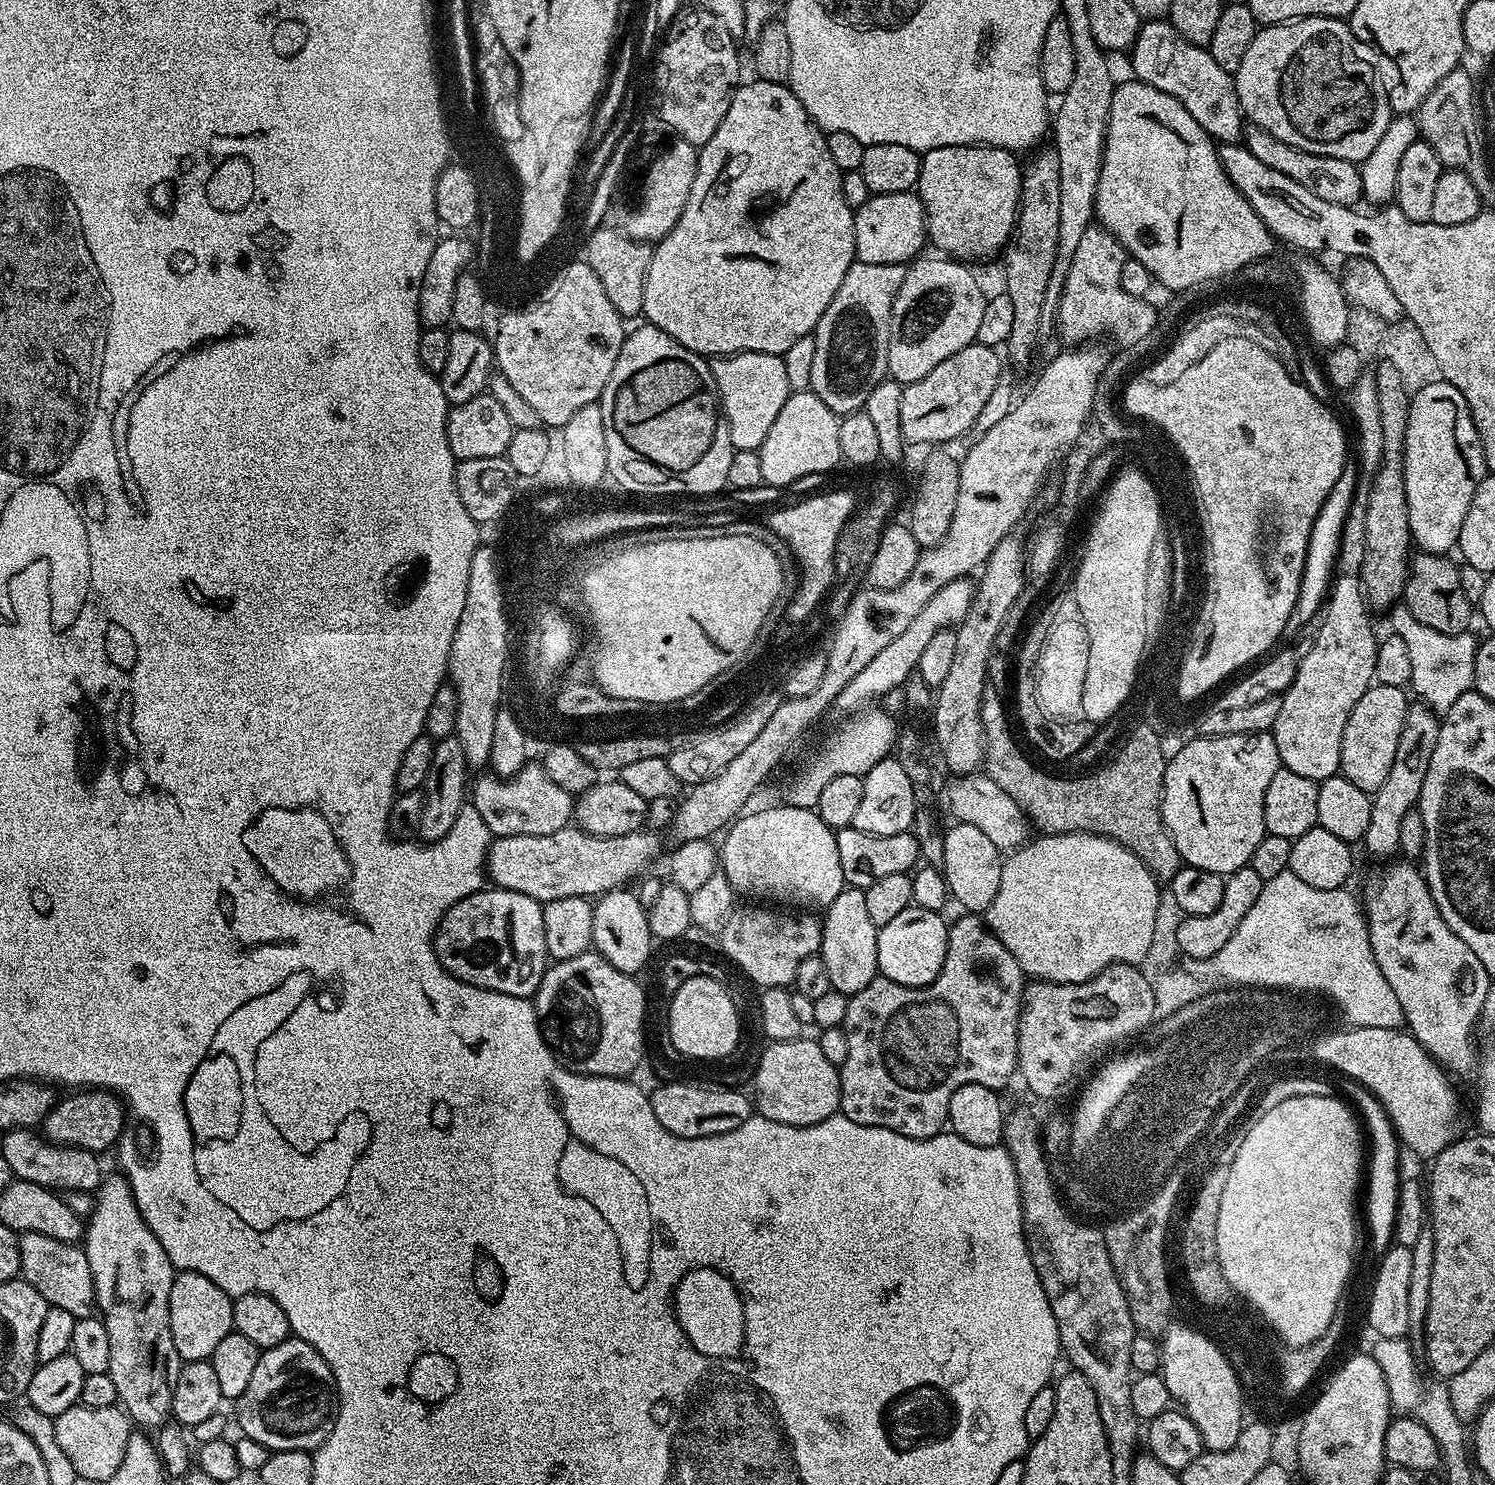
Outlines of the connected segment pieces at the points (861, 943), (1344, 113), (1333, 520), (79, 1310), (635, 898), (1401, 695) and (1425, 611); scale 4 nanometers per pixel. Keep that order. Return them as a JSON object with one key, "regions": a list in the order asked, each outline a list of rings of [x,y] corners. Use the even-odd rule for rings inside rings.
{"regions":[[[[845,887],[822,916],[822,938],[818,955],[826,962],[832,991],[851,998],[858,990],[866,990],[878,975],[876,967],[876,933],[874,922],[866,910],[866,894],[862,888]]],[[[1305,16],[1302,20],[1261,27],[1256,33],[1254,42],[1250,42],[1250,47],[1246,49],[1246,55],[1242,58],[1242,66],[1238,66],[1238,70],[1234,73],[1240,111],[1249,125],[1274,134],[1274,138],[1286,142],[1292,148],[1297,148],[1310,154],[1318,154],[1319,156],[1363,162],[1370,154],[1370,150],[1374,150],[1374,146],[1378,146],[1382,134],[1386,134],[1386,126],[1391,122],[1394,115],[1386,98],[1386,90],[1382,90],[1382,82],[1376,67],[1377,55],[1375,48],[1371,48],[1369,44],[1362,42],[1352,33],[1351,27],[1343,19],[1334,16]]],[[[1352,466],[1344,467],[1338,482],[1334,482],[1334,490],[1330,490],[1330,494],[1314,522],[1312,533],[1310,534],[1310,542],[1308,543],[1306,566],[1300,579],[1300,593],[1296,599],[1294,610],[1284,627],[1283,639],[1285,641],[1294,639],[1311,622],[1312,615],[1316,611],[1316,615],[1321,611],[1322,605],[1329,595],[1330,577],[1333,575],[1332,567],[1333,570],[1337,567],[1340,555],[1340,537],[1343,534],[1344,523],[1347,522],[1348,510],[1354,501],[1352,491],[1356,488],[1356,474],[1358,475],[1356,468],[1354,470]],[[1328,575],[1330,575],[1329,580]]],[[[23,1233],[20,1236],[20,1270],[22,1279],[34,1286],[51,1307],[70,1310],[70,1314],[78,1318],[93,1315],[96,1291],[83,1247],[58,1242],[58,1238],[46,1238],[46,1234]]],[[[615,888],[599,897],[594,904],[594,934],[592,948],[614,966],[614,970],[622,970],[628,976],[636,976],[648,964],[652,956],[654,937],[648,925],[646,906],[635,891],[628,892],[624,888]]],[[[1373,683],[1371,688],[1358,698],[1350,718],[1346,718],[1346,730],[1342,730],[1339,775],[1346,777],[1358,790],[1375,794],[1378,786],[1386,782],[1390,765],[1394,763],[1394,750],[1398,750],[1398,734],[1406,722],[1410,696],[1403,688]]],[[[1417,551],[1408,566],[1408,581],[1404,587],[1402,604],[1410,610],[1410,614],[1414,614],[1414,618],[1418,618],[1418,622],[1430,626],[1430,630],[1453,636],[1469,631],[1468,619],[1474,616],[1474,605],[1462,590],[1457,561],[1448,559],[1452,558],[1434,552]]]]}

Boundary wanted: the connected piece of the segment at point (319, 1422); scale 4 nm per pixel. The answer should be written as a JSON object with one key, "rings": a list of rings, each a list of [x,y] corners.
{"rings":[[[289,1338],[278,1342],[278,1346],[263,1349],[258,1358],[258,1366],[254,1366],[254,1375],[250,1377],[246,1390],[242,1390],[239,1400],[235,1401],[236,1420],[240,1423],[240,1432],[254,1438],[254,1442],[262,1442],[274,1452],[282,1450],[306,1450],[312,1452],[320,1447],[322,1442],[334,1430],[334,1422],[340,1409],[340,1395],[336,1389],[336,1379],[326,1366],[322,1354],[314,1350],[306,1342]]]}

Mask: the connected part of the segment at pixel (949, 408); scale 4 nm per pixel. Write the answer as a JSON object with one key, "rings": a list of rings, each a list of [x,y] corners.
{"rings":[[[973,342],[958,350],[958,354],[950,354],[946,362],[938,362],[926,378],[904,385],[902,434],[905,441],[909,445],[944,446],[947,440],[956,440],[963,432],[971,433],[983,404],[1002,379],[999,355],[997,349]]]}

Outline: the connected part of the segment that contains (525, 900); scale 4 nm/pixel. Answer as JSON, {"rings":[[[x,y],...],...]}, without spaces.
{"rings":[[[495,886],[481,888],[479,892],[462,898],[462,902],[450,906],[450,910],[442,918],[434,941],[440,965],[454,978],[472,984],[475,988],[485,988],[511,996],[535,997],[544,971],[550,967],[543,913],[544,905],[526,894]]]}

